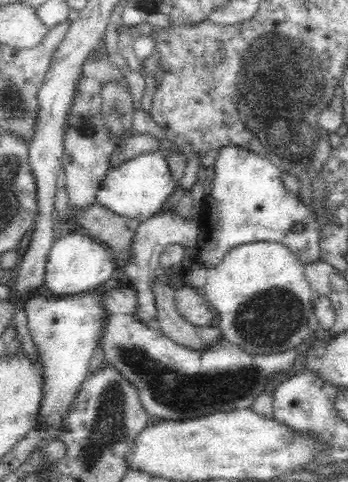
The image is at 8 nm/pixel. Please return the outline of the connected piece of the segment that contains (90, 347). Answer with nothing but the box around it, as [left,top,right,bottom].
[18,290,109,454]

